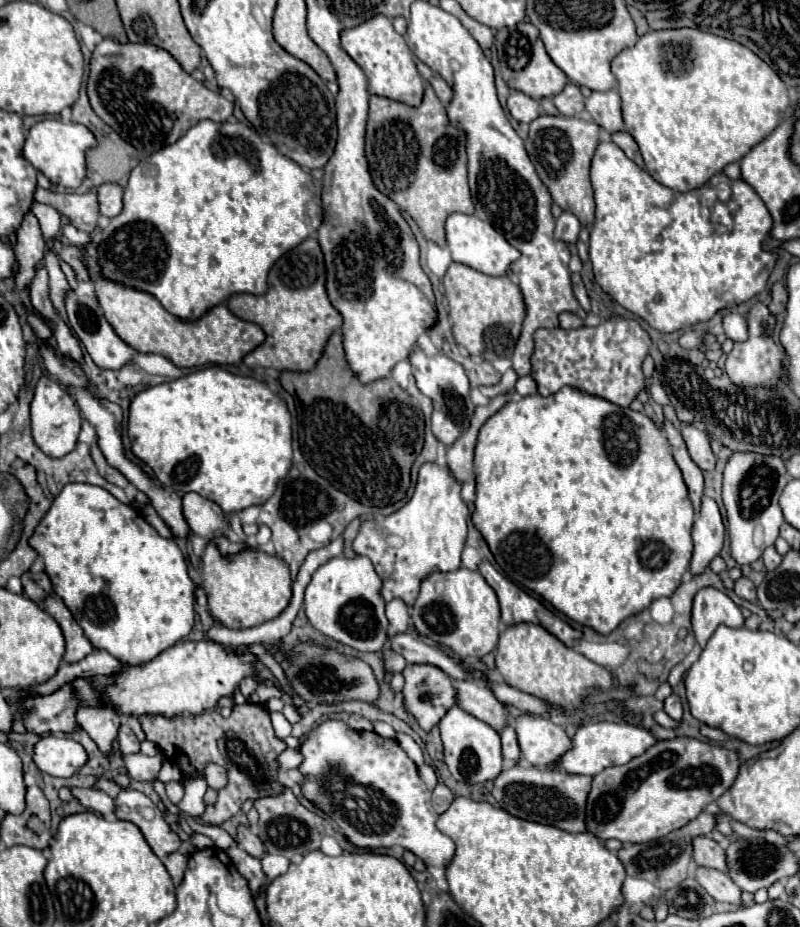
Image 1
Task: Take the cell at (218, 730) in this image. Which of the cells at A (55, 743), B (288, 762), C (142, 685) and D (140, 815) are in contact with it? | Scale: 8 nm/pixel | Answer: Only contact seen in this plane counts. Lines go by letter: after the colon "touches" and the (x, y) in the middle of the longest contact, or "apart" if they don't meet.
A: apart
B: touches (277, 760)
C: touches (176, 715)
D: apart

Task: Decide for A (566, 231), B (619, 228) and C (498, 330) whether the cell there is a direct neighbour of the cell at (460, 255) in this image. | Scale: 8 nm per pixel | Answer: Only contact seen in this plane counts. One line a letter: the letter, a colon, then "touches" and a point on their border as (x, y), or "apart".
A: apart
B: apart
C: touches (479, 270)

